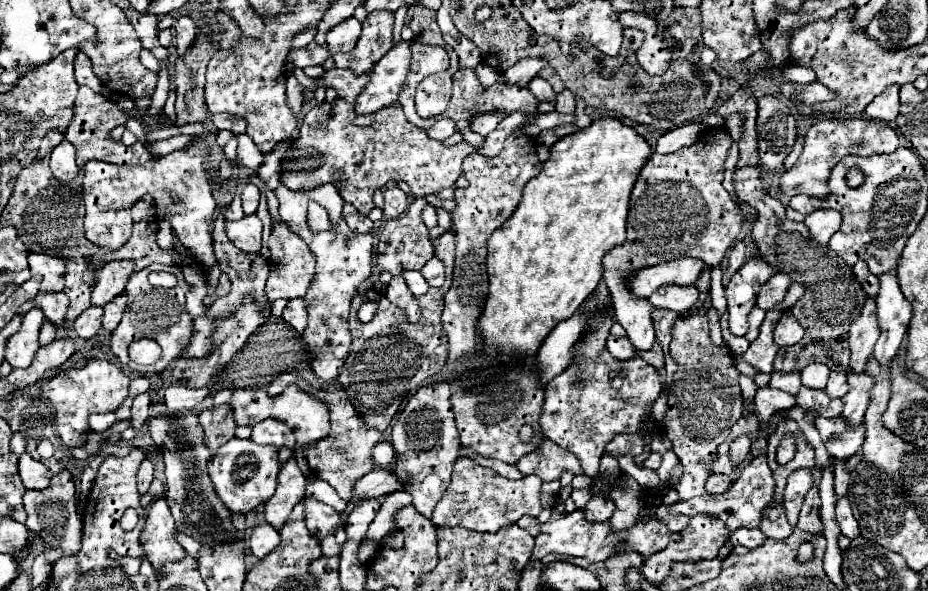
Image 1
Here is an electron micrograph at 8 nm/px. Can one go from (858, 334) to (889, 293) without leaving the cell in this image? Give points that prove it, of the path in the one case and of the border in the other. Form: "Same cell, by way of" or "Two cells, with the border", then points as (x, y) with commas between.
Two cells, with the border (872, 356), (877, 339), (881, 334), (876, 314), (877, 306), (874, 298)

